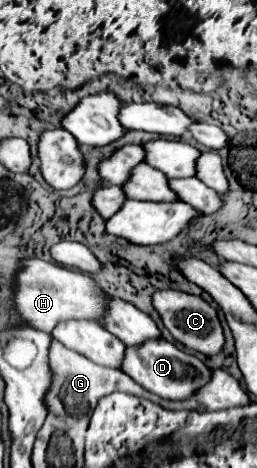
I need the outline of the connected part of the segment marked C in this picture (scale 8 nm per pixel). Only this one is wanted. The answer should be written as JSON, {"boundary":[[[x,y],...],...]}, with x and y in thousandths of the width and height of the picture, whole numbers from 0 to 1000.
{"boundary":[[[623,620],[599,628],[599,650],[607,650],[615,671],[630,675],[638,697],[724,744],[747,744],[747,748],[809,756],[809,761],[864,752],[872,705],[864,705],[840,658],[825,658],[794,637],[732,628],[732,624],[700,624],[700,620]]]}

